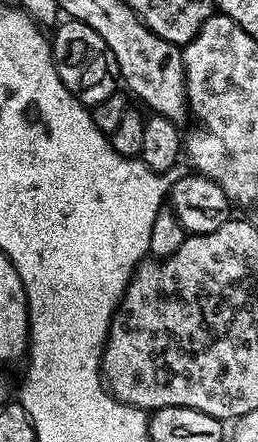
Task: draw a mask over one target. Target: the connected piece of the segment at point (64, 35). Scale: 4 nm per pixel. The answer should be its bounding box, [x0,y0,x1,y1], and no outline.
[50,20,121,106]

